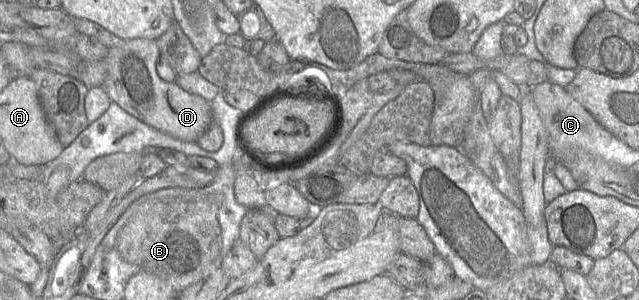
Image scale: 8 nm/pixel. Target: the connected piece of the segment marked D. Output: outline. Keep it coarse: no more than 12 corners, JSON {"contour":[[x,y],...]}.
{"contour":[[157,40],[108,49],[101,87],[145,124],[196,142],[210,104],[159,77]]}

